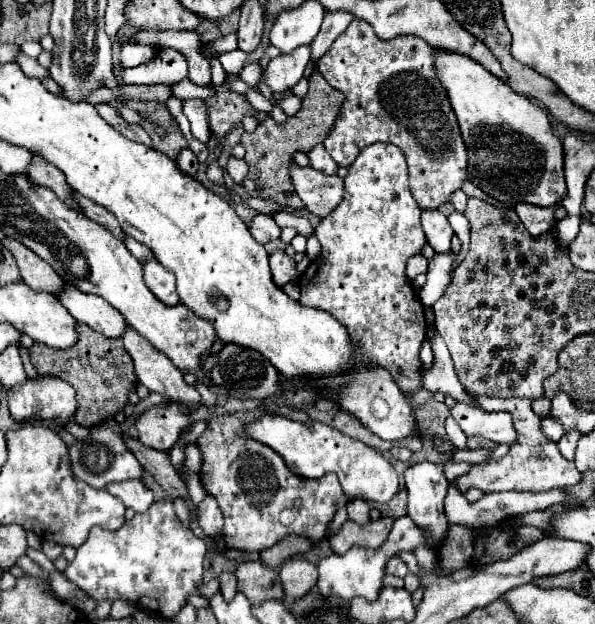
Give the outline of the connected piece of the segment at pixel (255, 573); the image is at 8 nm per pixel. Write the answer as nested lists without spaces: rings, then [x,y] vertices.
[[[243,562],[237,566],[237,588],[249,598],[251,604],[261,604],[265,600],[281,600],[285,592],[281,588],[279,574],[265,566],[263,562]]]

